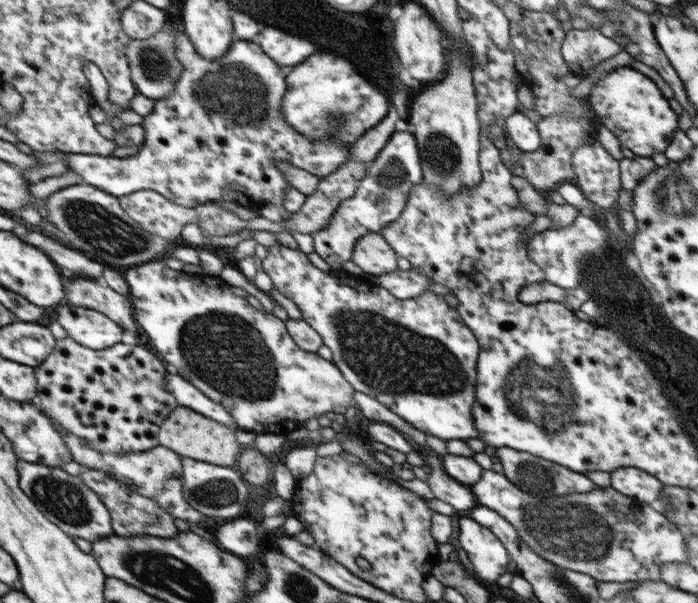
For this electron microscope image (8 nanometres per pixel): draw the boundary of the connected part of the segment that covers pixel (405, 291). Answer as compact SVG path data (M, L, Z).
M396 270L384 275L376 275L378 286L388 290L395 298L407 300L417 298L427 291L430 278L424 278L422 274L416 274L414 270Z

